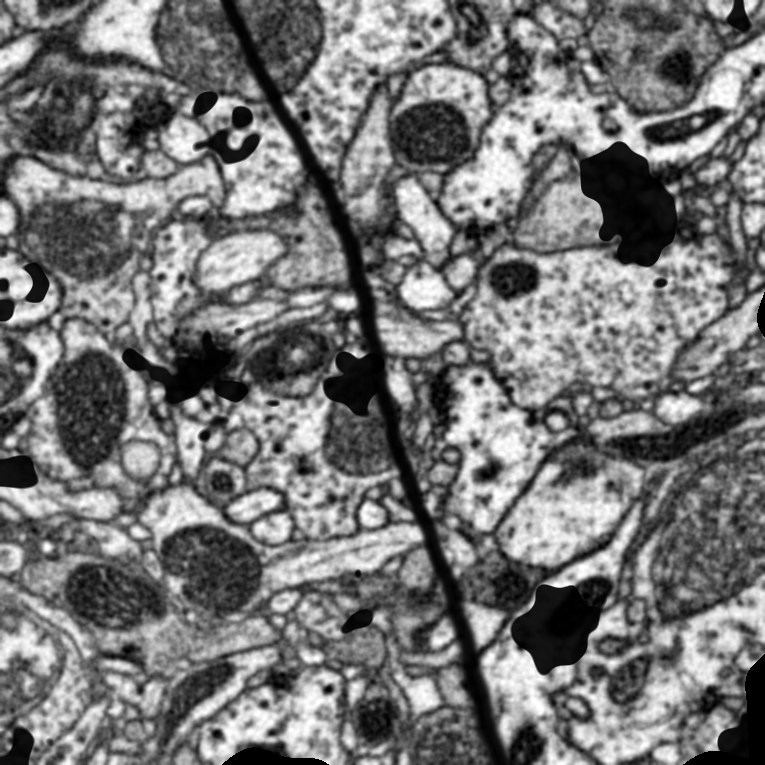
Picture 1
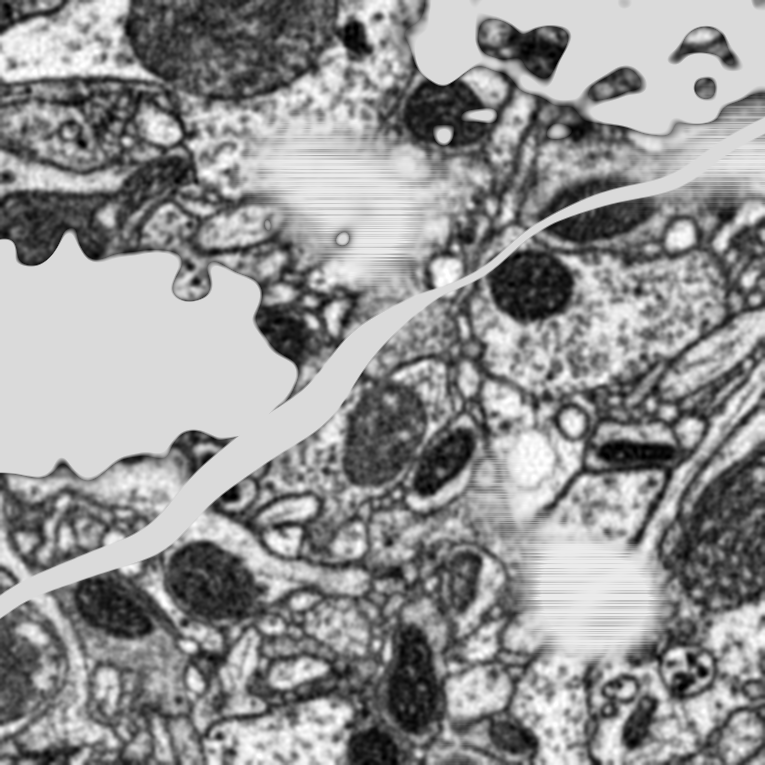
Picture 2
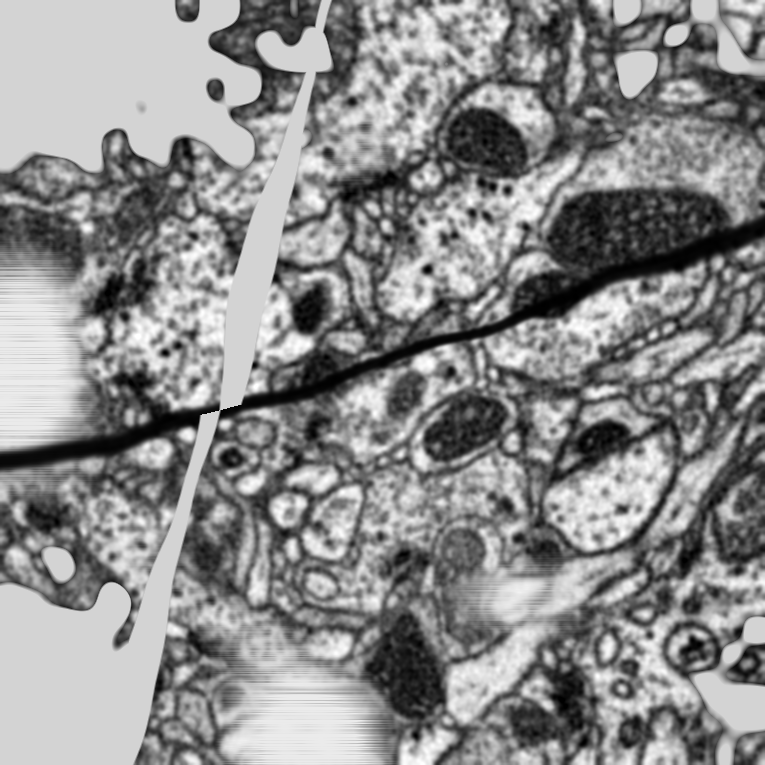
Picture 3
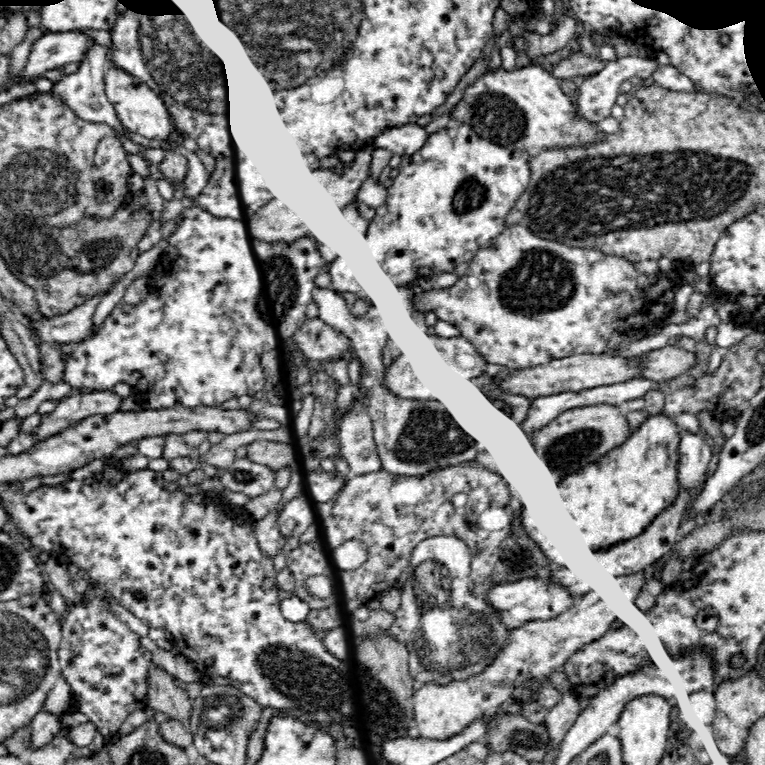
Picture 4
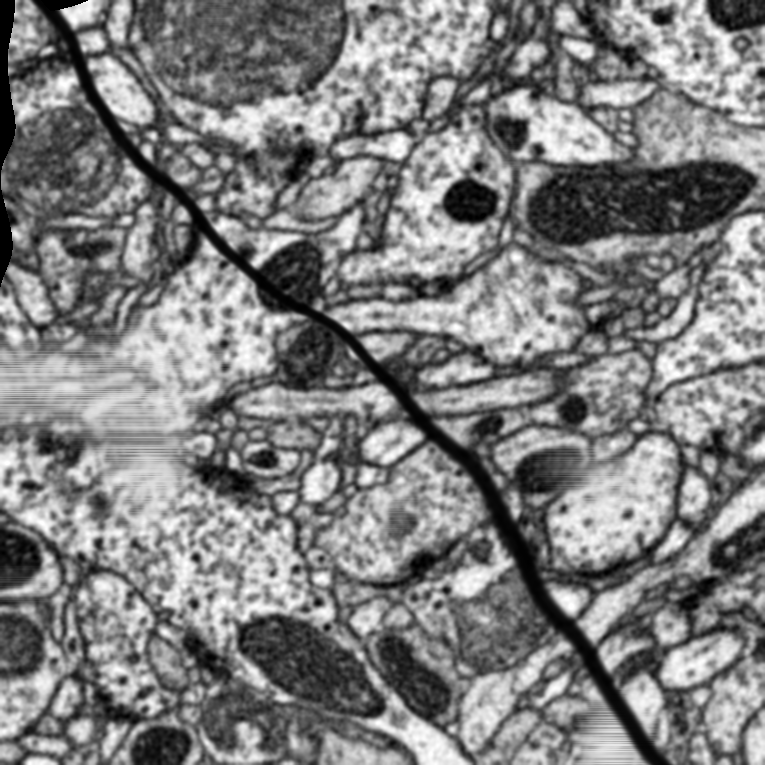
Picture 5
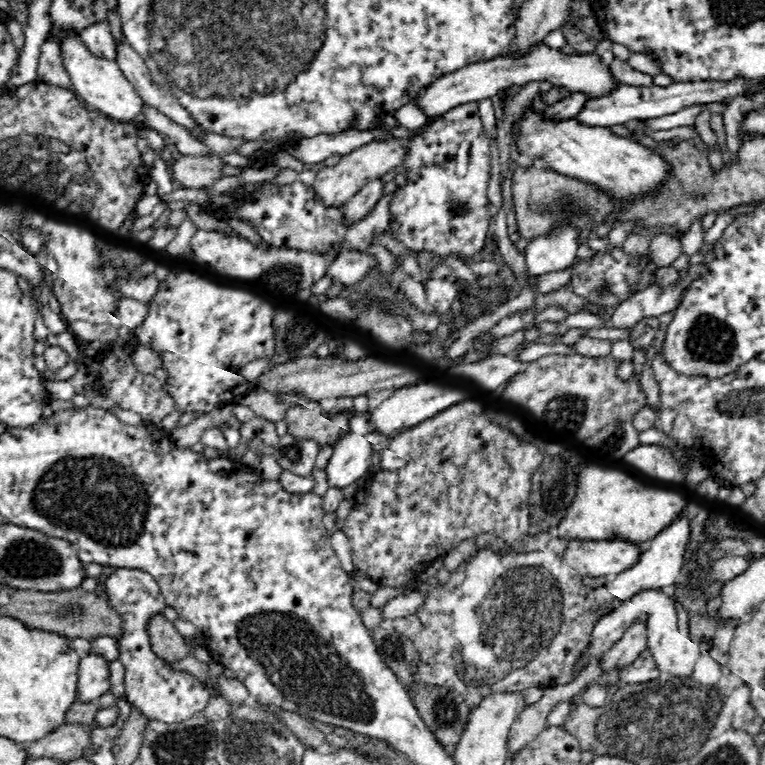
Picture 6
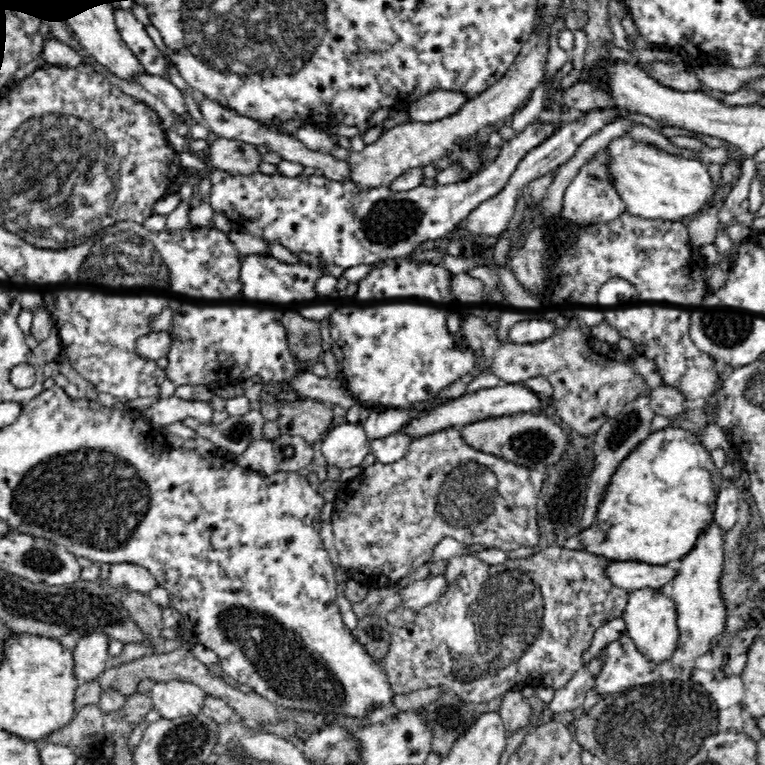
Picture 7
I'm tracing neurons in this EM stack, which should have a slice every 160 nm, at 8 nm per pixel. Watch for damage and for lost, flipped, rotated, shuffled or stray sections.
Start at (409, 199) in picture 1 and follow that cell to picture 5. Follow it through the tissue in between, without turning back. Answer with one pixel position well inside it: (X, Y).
(397, 146)

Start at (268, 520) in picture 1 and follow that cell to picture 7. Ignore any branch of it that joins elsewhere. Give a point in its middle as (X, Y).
(346, 445)

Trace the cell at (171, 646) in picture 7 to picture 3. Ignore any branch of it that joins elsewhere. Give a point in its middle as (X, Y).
(194, 710)

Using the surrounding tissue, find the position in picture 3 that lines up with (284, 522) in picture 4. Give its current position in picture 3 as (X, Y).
(287, 505)

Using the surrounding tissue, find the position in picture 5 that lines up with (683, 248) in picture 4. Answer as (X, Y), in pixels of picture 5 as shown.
(672, 261)

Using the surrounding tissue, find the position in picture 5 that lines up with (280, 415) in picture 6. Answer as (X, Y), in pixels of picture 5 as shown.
(270, 421)

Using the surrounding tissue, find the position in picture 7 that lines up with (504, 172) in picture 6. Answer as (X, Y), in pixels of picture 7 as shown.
(519, 174)

